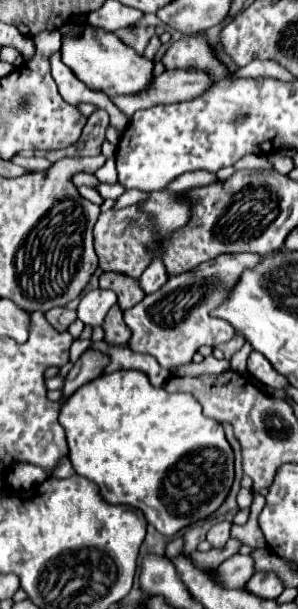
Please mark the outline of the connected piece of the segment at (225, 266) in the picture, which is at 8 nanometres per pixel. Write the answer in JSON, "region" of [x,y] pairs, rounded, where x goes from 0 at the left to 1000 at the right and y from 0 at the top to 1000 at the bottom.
{"region":[[[738,417],[738,424],[685,430],[631,450],[570,453],[537,476],[497,483],[456,502],[416,509],[416,529],[443,542],[436,571],[450,578],[517,585],[537,601],[584,614],[597,601],[644,594],[651,578],[678,565],[732,568],[765,562],[792,545],[779,535],[765,535],[765,529],[711,522],[705,512],[758,496],[758,486],[805,460],[805,450],[819,443],[846,443],[846,437],[866,437],[872,424],[879,417]]]}

